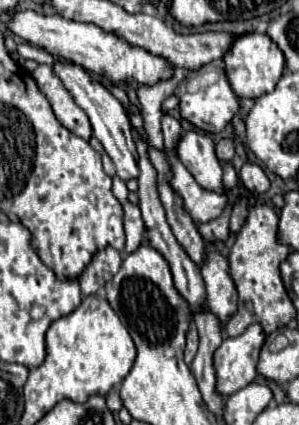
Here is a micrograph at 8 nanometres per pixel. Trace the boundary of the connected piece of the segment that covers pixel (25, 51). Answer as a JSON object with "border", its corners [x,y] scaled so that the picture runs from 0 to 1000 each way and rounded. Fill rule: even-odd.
{"border":[[[90,101],[64,104],[57,111],[57,125],[70,134],[80,134],[84,141],[120,141],[124,134],[154,129],[154,125],[144,125],[134,115],[124,115]]]}

